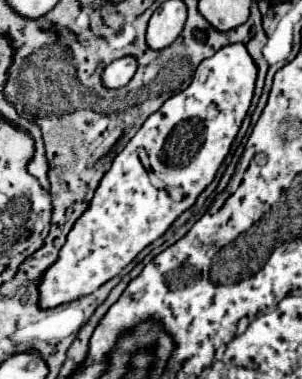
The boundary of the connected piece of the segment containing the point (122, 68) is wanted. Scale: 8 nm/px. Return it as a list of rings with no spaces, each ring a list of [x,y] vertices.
[[[121,57],[105,67],[105,71],[101,75],[101,83],[107,89],[119,89],[129,83],[131,75],[135,75],[135,59]]]

